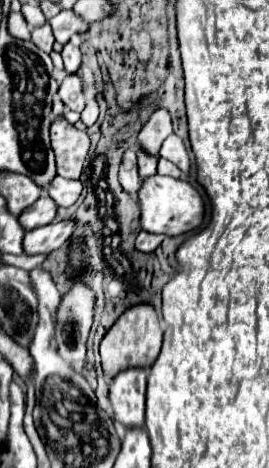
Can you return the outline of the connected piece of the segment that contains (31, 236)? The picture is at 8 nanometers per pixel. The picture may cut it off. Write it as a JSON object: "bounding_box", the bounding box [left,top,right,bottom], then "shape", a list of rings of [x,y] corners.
{"bounding_box":[22,221,74,255],"shape":[[[60,221],[60,223],[50,223],[46,227],[38,227],[32,231],[26,231],[22,239],[22,247],[26,255],[48,255],[54,249],[58,249],[74,229],[74,221]]]}

